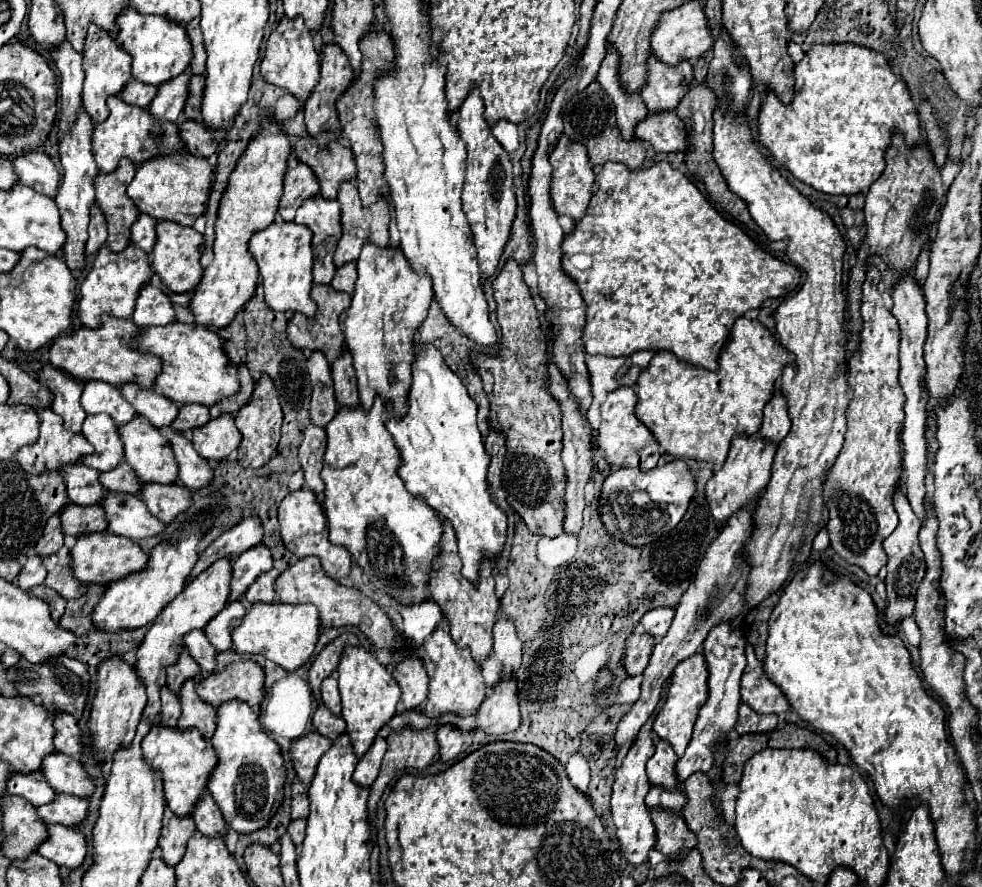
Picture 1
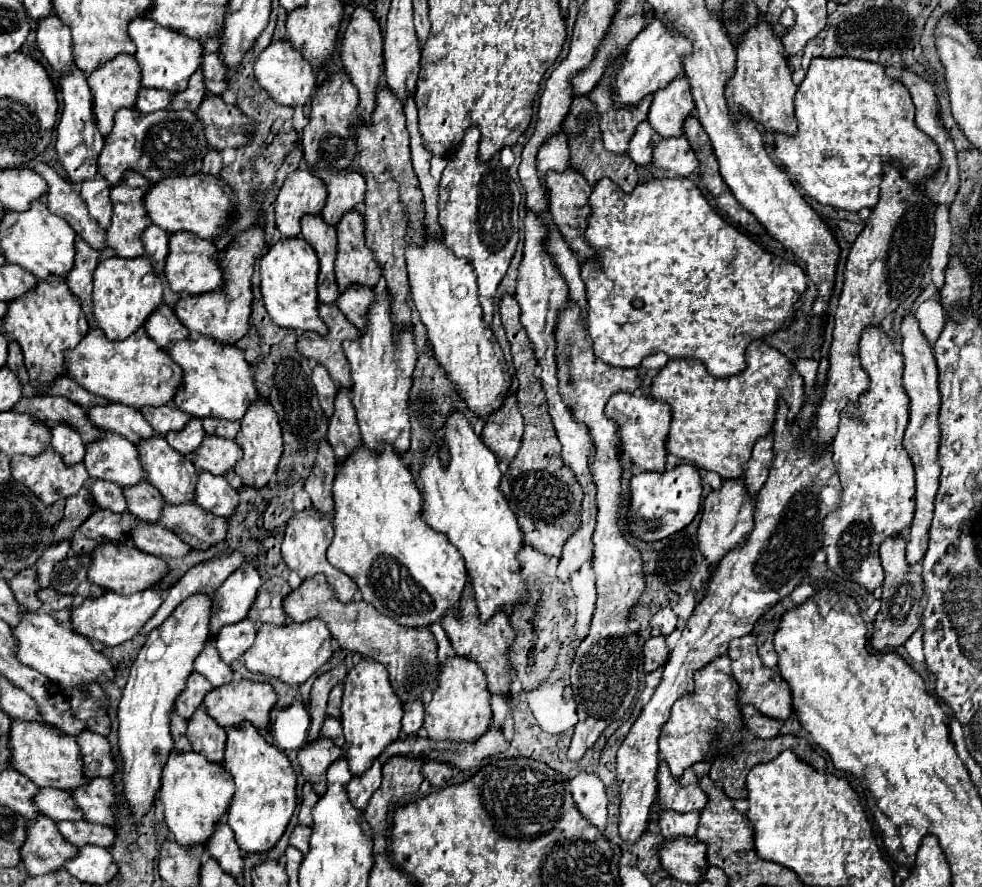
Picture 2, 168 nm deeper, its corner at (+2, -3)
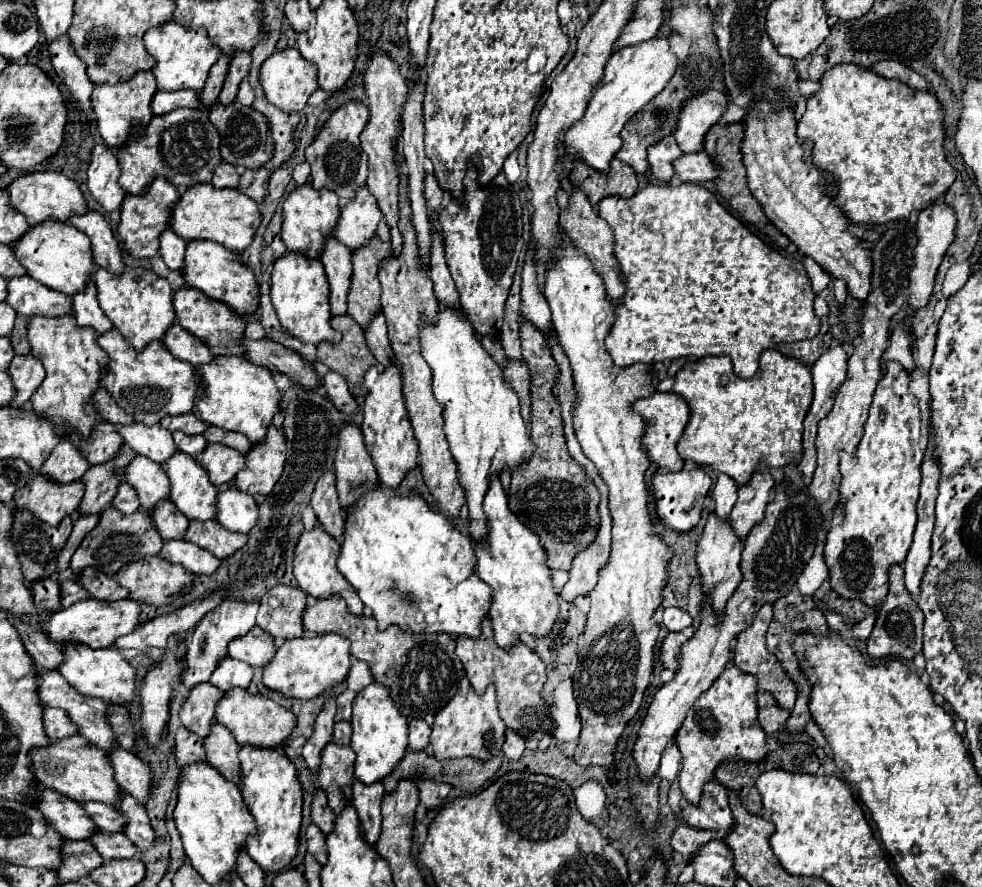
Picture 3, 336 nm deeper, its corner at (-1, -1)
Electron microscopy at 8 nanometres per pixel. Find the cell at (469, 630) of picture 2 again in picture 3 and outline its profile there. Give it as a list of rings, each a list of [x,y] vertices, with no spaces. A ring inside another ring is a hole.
[[[489,619],[483,621],[481,629],[483,629],[483,633],[477,639],[457,637],[457,649],[455,649],[459,659],[463,661],[463,667],[467,671],[473,691],[483,695],[485,687],[489,683],[495,683],[497,701],[499,701],[499,717],[505,721],[505,725],[509,729],[523,733],[523,737],[531,737],[537,731],[549,733],[551,717],[545,707],[545,699],[541,697],[541,689],[547,681],[545,663],[541,661],[541,657],[537,657],[537,653],[533,653],[523,643],[515,645],[515,649],[511,649],[511,653],[503,653],[503,649],[499,649],[499,645],[495,645],[493,627],[491,627]],[[543,711],[547,711],[547,713],[543,713]]]

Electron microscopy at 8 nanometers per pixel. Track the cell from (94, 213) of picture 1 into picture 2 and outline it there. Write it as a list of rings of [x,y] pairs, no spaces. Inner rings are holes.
[[[96,175],[96,179],[82,183],[80,189],[80,197],[86,203],[90,217],[98,221],[102,231],[110,227],[110,215],[112,215],[112,201],[108,197],[108,187],[110,185],[100,175]]]

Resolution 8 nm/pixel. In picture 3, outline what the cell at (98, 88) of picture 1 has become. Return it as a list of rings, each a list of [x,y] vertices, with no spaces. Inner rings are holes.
[[[151,71],[137,73],[133,79],[119,81],[115,85],[95,85],[91,107],[95,113],[99,135],[103,137],[103,141],[109,149],[113,149],[113,151],[121,149],[129,141],[131,129],[135,129],[137,125],[139,127],[149,125],[149,121],[153,117],[151,99],[155,93],[157,93],[157,83],[155,83],[155,77]]]

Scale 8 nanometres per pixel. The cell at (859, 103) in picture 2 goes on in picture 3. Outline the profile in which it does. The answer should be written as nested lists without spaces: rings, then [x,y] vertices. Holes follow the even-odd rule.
[[[839,65],[839,69],[833,69],[831,73],[827,73],[827,77],[823,77],[821,83],[821,91],[815,93],[809,101],[807,101],[807,111],[803,113],[799,127],[797,127],[797,137],[799,141],[807,141],[811,139],[815,143],[813,147],[813,163],[821,169],[825,169],[827,173],[833,175],[835,187],[837,187],[837,199],[835,203],[839,207],[845,209],[845,213],[849,215],[849,219],[853,219],[855,223],[871,223],[871,225],[885,225],[891,221],[907,221],[911,217],[913,211],[923,211],[929,205],[933,205],[941,195],[947,193],[949,185],[955,181],[957,173],[955,169],[949,165],[949,161],[945,159],[943,153],[943,139],[945,139],[945,109],[941,105],[941,101],[927,89],[911,89],[907,85],[903,85],[901,81],[887,81],[883,77],[879,77],[873,71],[867,69],[855,69],[855,65]]]

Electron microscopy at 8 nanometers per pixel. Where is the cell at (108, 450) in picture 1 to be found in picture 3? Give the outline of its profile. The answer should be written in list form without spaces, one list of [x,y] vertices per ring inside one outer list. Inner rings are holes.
[[[135,457],[131,465],[125,469],[125,481],[129,481],[141,501],[143,511],[153,511],[159,501],[169,499],[171,487],[169,477],[163,471],[161,465],[155,465],[153,461],[147,461],[147,457]]]

